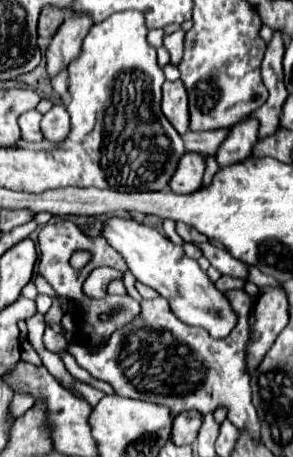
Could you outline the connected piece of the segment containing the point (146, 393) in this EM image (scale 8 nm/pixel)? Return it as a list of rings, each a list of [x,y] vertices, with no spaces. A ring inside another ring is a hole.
[[[242,289],[228,291],[226,295],[238,313],[238,325],[222,341],[212,339],[206,329],[178,321],[174,313],[170,313],[168,301],[156,297],[142,299],[140,315],[112,333],[106,345],[96,349],[90,345],[70,343],[68,351],[76,357],[80,367],[84,367],[92,377],[110,383],[122,397],[164,405],[172,415],[190,409],[198,409],[206,415],[208,411],[226,407],[228,421],[236,425],[238,431],[246,431],[254,441],[260,441],[260,425],[252,405],[250,375],[246,371],[246,343],[250,339],[248,315],[254,301]]]

